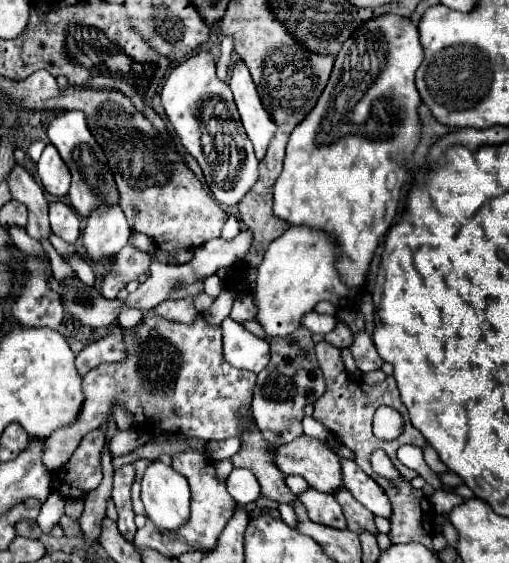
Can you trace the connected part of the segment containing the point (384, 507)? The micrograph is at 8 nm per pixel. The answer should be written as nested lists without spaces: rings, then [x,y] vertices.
[[[343,459],[341,461],[343,467],[343,483],[345,489],[353,493],[353,497],[363,503],[371,513],[391,519],[391,501],[389,497],[383,493],[383,489],[369,477],[365,475],[355,461],[351,459]]]

